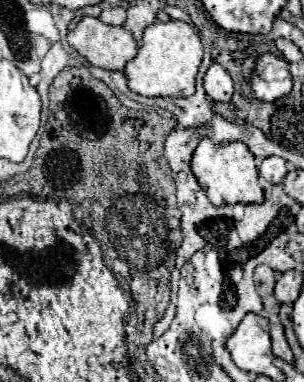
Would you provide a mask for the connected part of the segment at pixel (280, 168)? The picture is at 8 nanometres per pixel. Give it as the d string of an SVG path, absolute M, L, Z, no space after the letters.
M268 156L268 158L262 160L258 172L260 172L260 176L262 176L264 180L268 180L268 182L272 182L272 184L278 184L278 182L284 180L284 176L286 176L286 172L288 172L288 170L286 170L286 160L280 158L280 156Z

